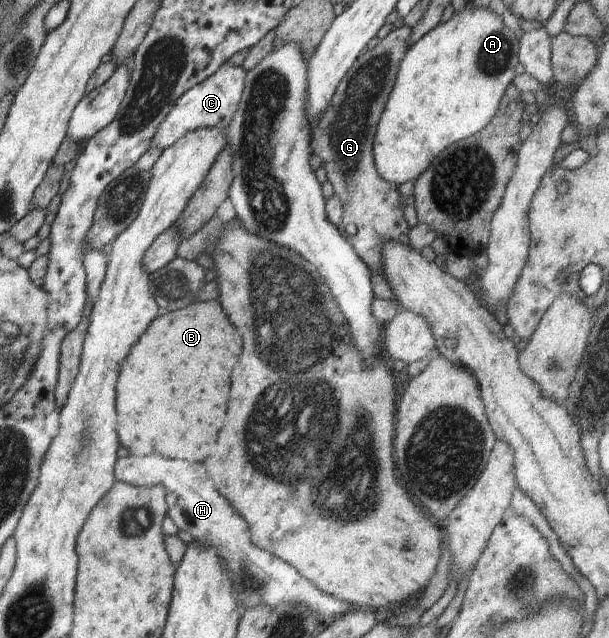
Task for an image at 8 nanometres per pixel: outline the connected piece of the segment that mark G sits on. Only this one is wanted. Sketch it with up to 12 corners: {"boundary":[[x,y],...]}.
{"boundary":[[409,26],[363,51],[311,125],[343,202],[339,233],[382,275],[409,245],[398,185],[377,173],[376,127]]}

